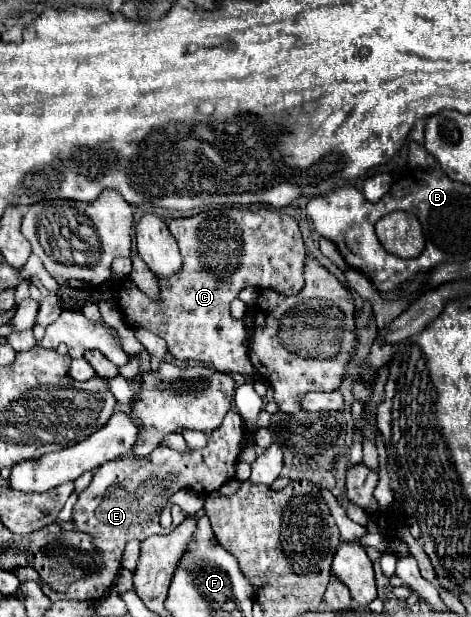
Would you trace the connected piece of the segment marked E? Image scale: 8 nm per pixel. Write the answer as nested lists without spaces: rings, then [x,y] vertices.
[[[227,412],[221,428],[207,434],[207,446],[203,450],[177,452],[165,444],[157,446],[149,456],[141,460],[133,460],[133,456],[125,454],[117,460],[109,460],[95,470],[91,484],[79,494],[79,500],[73,508],[75,530],[87,532],[93,536],[95,546],[103,552],[103,568],[97,576],[77,580],[69,586],[65,594],[53,592],[49,586],[41,584],[43,592],[55,600],[97,600],[109,592],[115,572],[121,568],[121,556],[125,544],[131,540],[145,540],[153,534],[167,534],[167,528],[161,526],[159,516],[163,508],[169,504],[169,496],[177,490],[193,490],[209,494],[217,490],[221,484],[235,478],[237,460],[241,454],[245,438],[245,424],[237,412]]]

